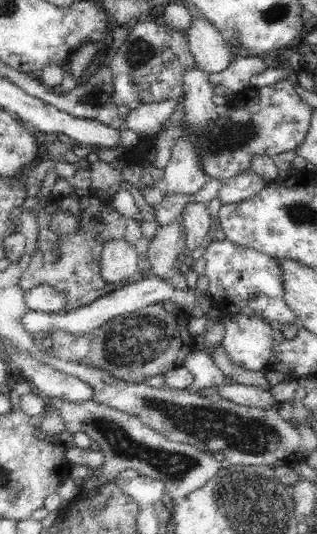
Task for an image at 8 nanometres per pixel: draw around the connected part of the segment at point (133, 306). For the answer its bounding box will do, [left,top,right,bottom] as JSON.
[21,277,197,336]

